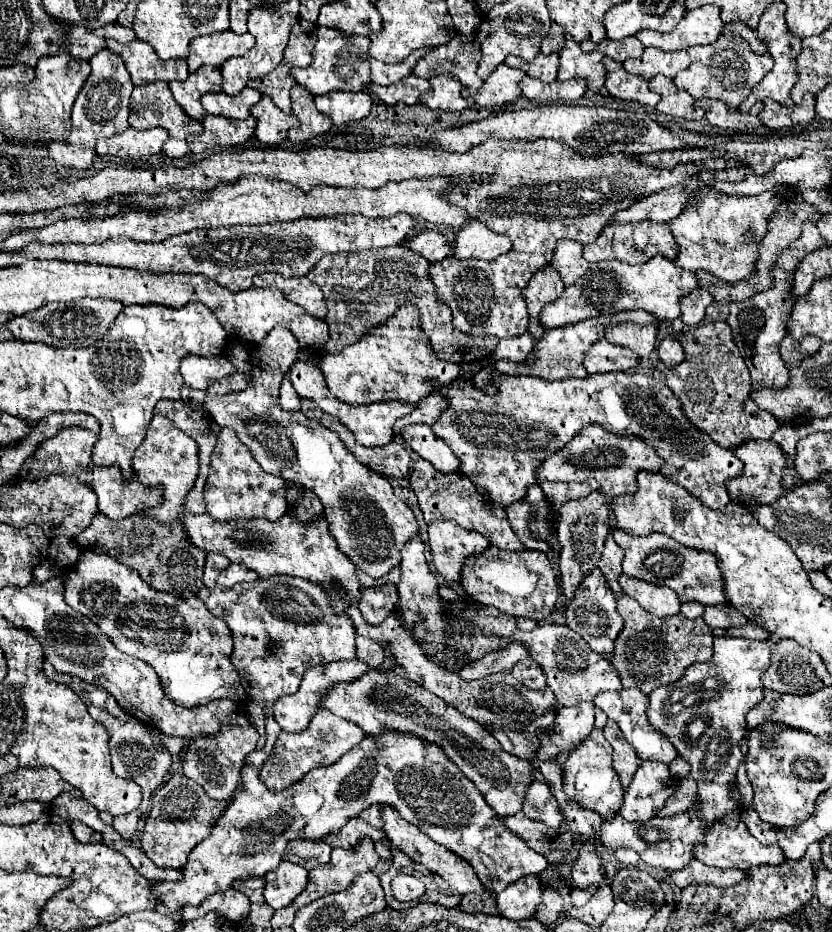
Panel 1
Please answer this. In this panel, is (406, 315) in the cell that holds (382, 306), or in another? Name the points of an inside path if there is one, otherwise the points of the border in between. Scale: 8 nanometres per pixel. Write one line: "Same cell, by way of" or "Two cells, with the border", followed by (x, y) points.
Two cells, with the border (369, 331), (377, 327), (383, 320), (388, 320), (392, 315), (395, 315), (402, 303), (410, 302), (419, 310), (421, 326), (426, 335)

